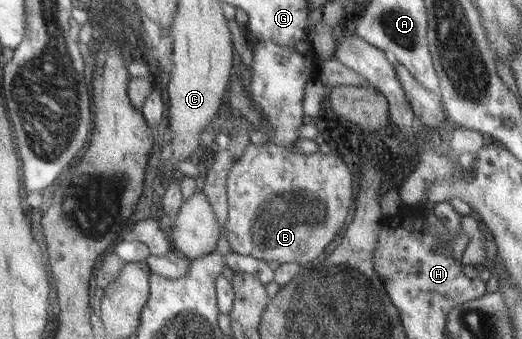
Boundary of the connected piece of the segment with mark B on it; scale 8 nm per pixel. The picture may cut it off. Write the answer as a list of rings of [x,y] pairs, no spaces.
[[[249,143],[243,155],[233,164],[226,183],[228,217],[224,221],[224,237],[233,256],[246,255],[263,261],[304,264],[317,259],[325,247],[345,225],[353,205],[353,175],[335,151],[322,154],[297,153],[296,149],[273,143]]]

